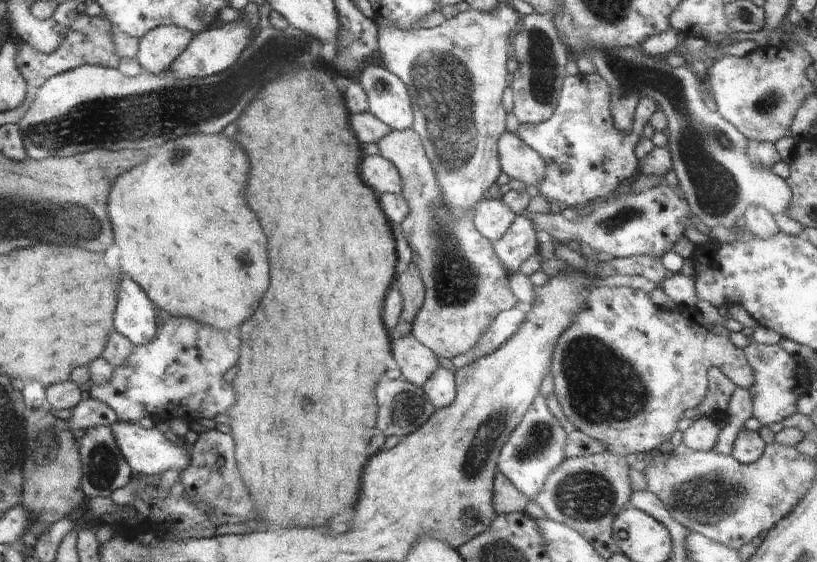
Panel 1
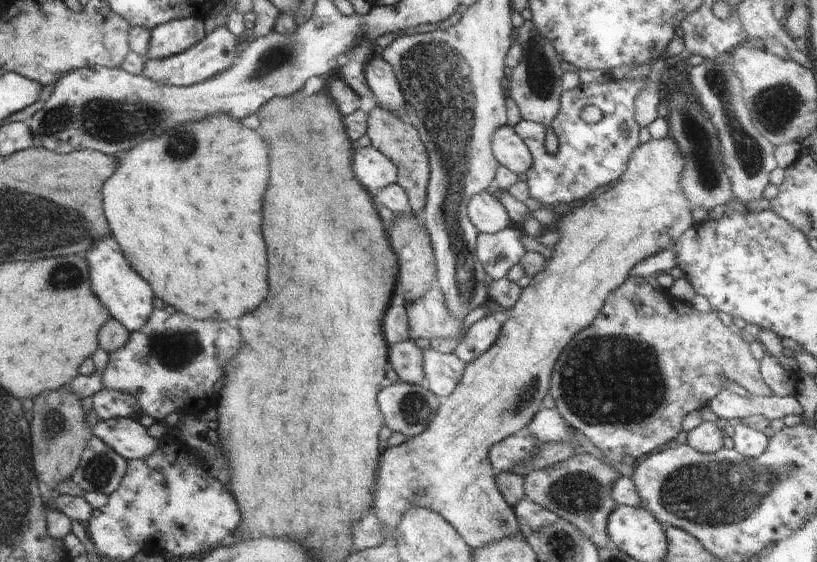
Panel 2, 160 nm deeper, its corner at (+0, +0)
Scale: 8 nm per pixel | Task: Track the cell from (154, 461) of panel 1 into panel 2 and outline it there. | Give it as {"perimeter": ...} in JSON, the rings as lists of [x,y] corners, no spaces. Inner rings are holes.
{"perimeter":[[[136,417],[99,420],[94,434],[127,461],[149,457],[159,447],[158,440],[136,422]]]}

